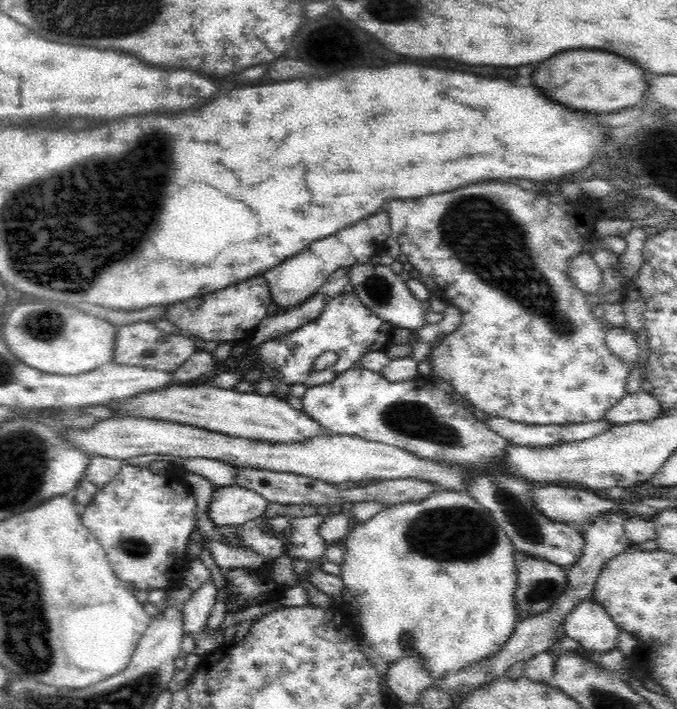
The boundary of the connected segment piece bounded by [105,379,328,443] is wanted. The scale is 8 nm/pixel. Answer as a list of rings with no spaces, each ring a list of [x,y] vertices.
[[[205,380],[186,384],[170,384],[153,391],[125,399],[114,399],[105,402],[114,417],[146,418],[180,423],[207,431],[258,440],[269,443],[293,443],[307,438],[328,433],[304,410],[296,410],[286,400],[279,399],[272,393],[238,392],[211,386]]]

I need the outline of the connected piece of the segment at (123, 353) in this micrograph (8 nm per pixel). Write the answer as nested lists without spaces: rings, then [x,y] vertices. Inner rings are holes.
[[[136,321],[117,328],[115,350],[112,361],[122,365],[136,365],[156,368],[160,371],[174,372],[182,366],[198,349],[194,341],[184,335],[170,334],[160,331],[152,322]]]

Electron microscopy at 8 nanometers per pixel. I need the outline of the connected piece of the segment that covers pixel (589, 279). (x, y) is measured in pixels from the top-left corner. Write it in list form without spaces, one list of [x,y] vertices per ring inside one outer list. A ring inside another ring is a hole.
[[[590,252],[577,255],[566,271],[576,287],[587,294],[596,294],[602,286],[603,270],[596,265]]]

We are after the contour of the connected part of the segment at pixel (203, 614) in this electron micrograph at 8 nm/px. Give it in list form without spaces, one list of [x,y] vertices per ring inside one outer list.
[[[214,582],[202,584],[200,590],[193,592],[190,599],[184,604],[181,613],[183,614],[183,628],[186,635],[203,631],[207,626],[208,614],[216,602],[218,588]]]

